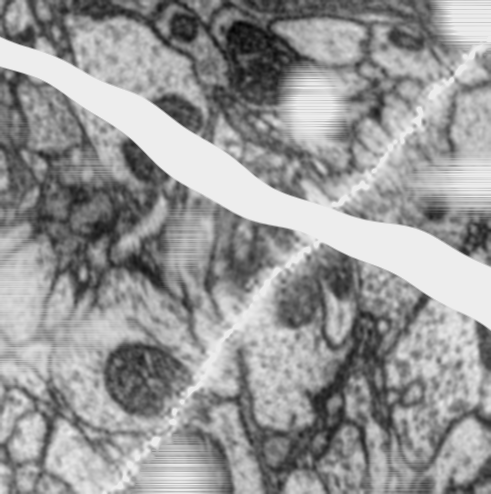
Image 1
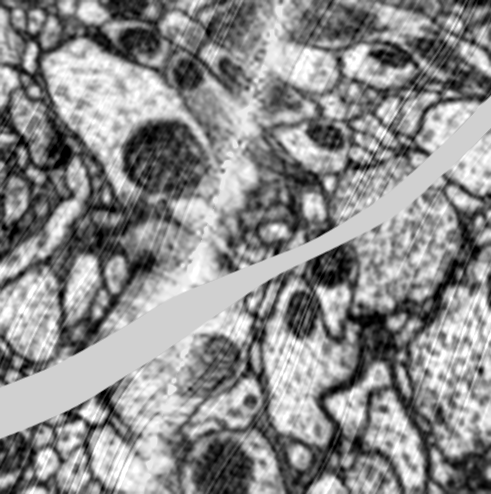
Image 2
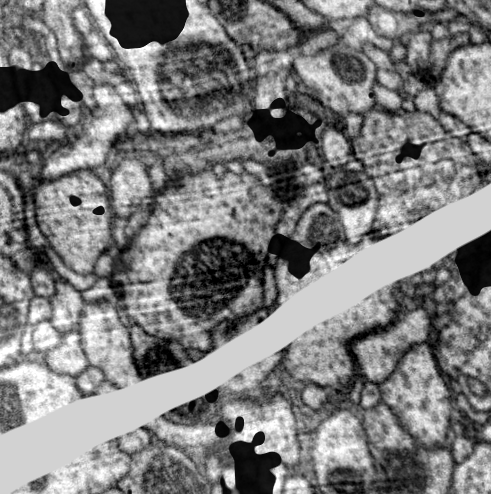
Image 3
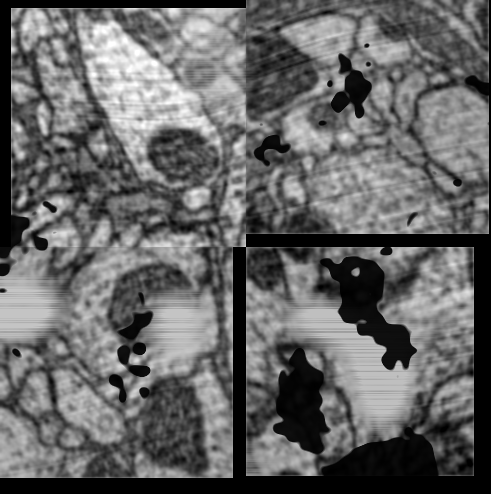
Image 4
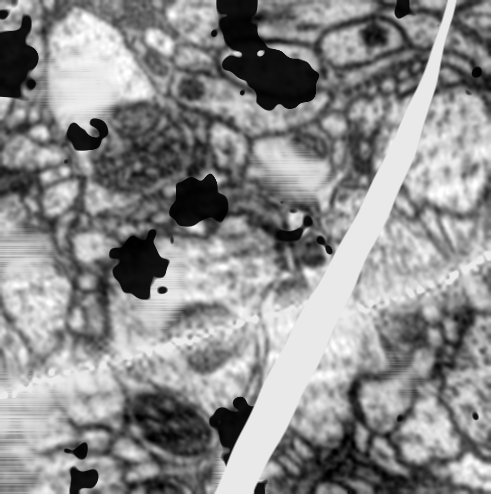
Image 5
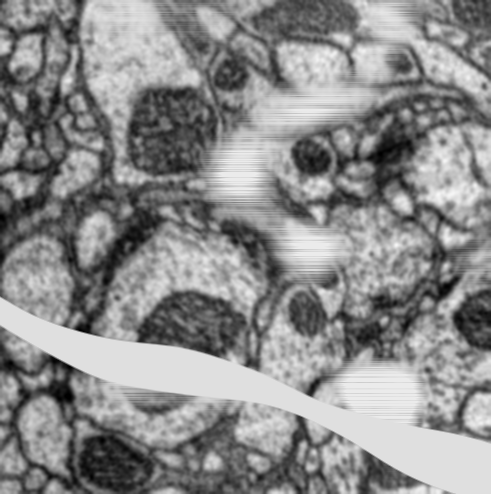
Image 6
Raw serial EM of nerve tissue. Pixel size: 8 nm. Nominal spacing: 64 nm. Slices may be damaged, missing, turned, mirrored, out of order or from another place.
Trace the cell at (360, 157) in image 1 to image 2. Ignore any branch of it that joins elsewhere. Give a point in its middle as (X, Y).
(362, 157)

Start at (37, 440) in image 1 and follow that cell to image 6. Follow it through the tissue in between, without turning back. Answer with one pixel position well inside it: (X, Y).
(9, 462)

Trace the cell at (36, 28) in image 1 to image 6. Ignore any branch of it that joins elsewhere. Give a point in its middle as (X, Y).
(26, 64)

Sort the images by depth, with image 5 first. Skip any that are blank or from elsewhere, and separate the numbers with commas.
5, 6, 3, 2, 4, 1

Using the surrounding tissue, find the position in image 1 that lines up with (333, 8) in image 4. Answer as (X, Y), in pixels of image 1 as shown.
(323, 10)

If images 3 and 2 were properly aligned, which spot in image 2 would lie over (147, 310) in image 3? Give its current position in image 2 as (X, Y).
(141, 410)

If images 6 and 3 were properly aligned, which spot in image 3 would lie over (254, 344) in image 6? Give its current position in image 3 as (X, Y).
(273, 271)

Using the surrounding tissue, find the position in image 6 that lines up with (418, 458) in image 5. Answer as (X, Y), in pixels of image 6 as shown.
(336, 471)

